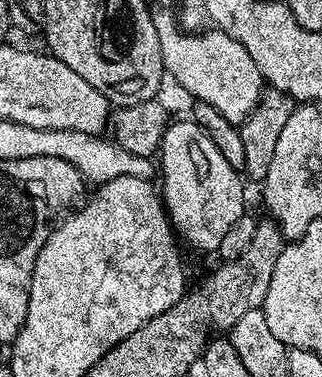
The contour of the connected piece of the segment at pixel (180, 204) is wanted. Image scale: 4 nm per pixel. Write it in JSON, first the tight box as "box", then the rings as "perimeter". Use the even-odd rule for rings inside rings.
{"box":[159,119,247,253],"perimeter":[[[192,119],[176,121],[166,128],[159,150],[159,173],[165,176],[165,182],[159,185],[163,204],[174,230],[182,238],[185,236],[205,253],[213,253],[219,249],[231,225],[247,213],[242,174],[223,159],[203,126]]]}

